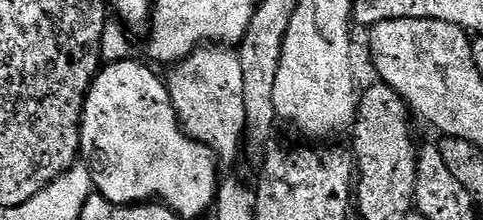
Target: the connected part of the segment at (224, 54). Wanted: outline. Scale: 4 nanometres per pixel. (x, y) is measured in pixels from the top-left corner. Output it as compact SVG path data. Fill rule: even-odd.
M202 45L199 46L197 49L194 50L194 52L186 57L181 64L179 64L170 75L170 77L166 79L167 87L170 91L170 100L171 103L174 106L174 110L178 113L181 124L183 125L183 128L185 129L187 135L197 140L198 142L204 143L204 144L210 144L211 148L213 150L216 150L219 152L219 154L223 155L224 158L232 161L235 159L236 156L240 153L240 145L242 143L242 137L245 134L247 134L248 128L247 128L247 109L244 105L244 73L242 71L242 65L240 61L239 54L232 50L231 48L228 48L224 45Z

